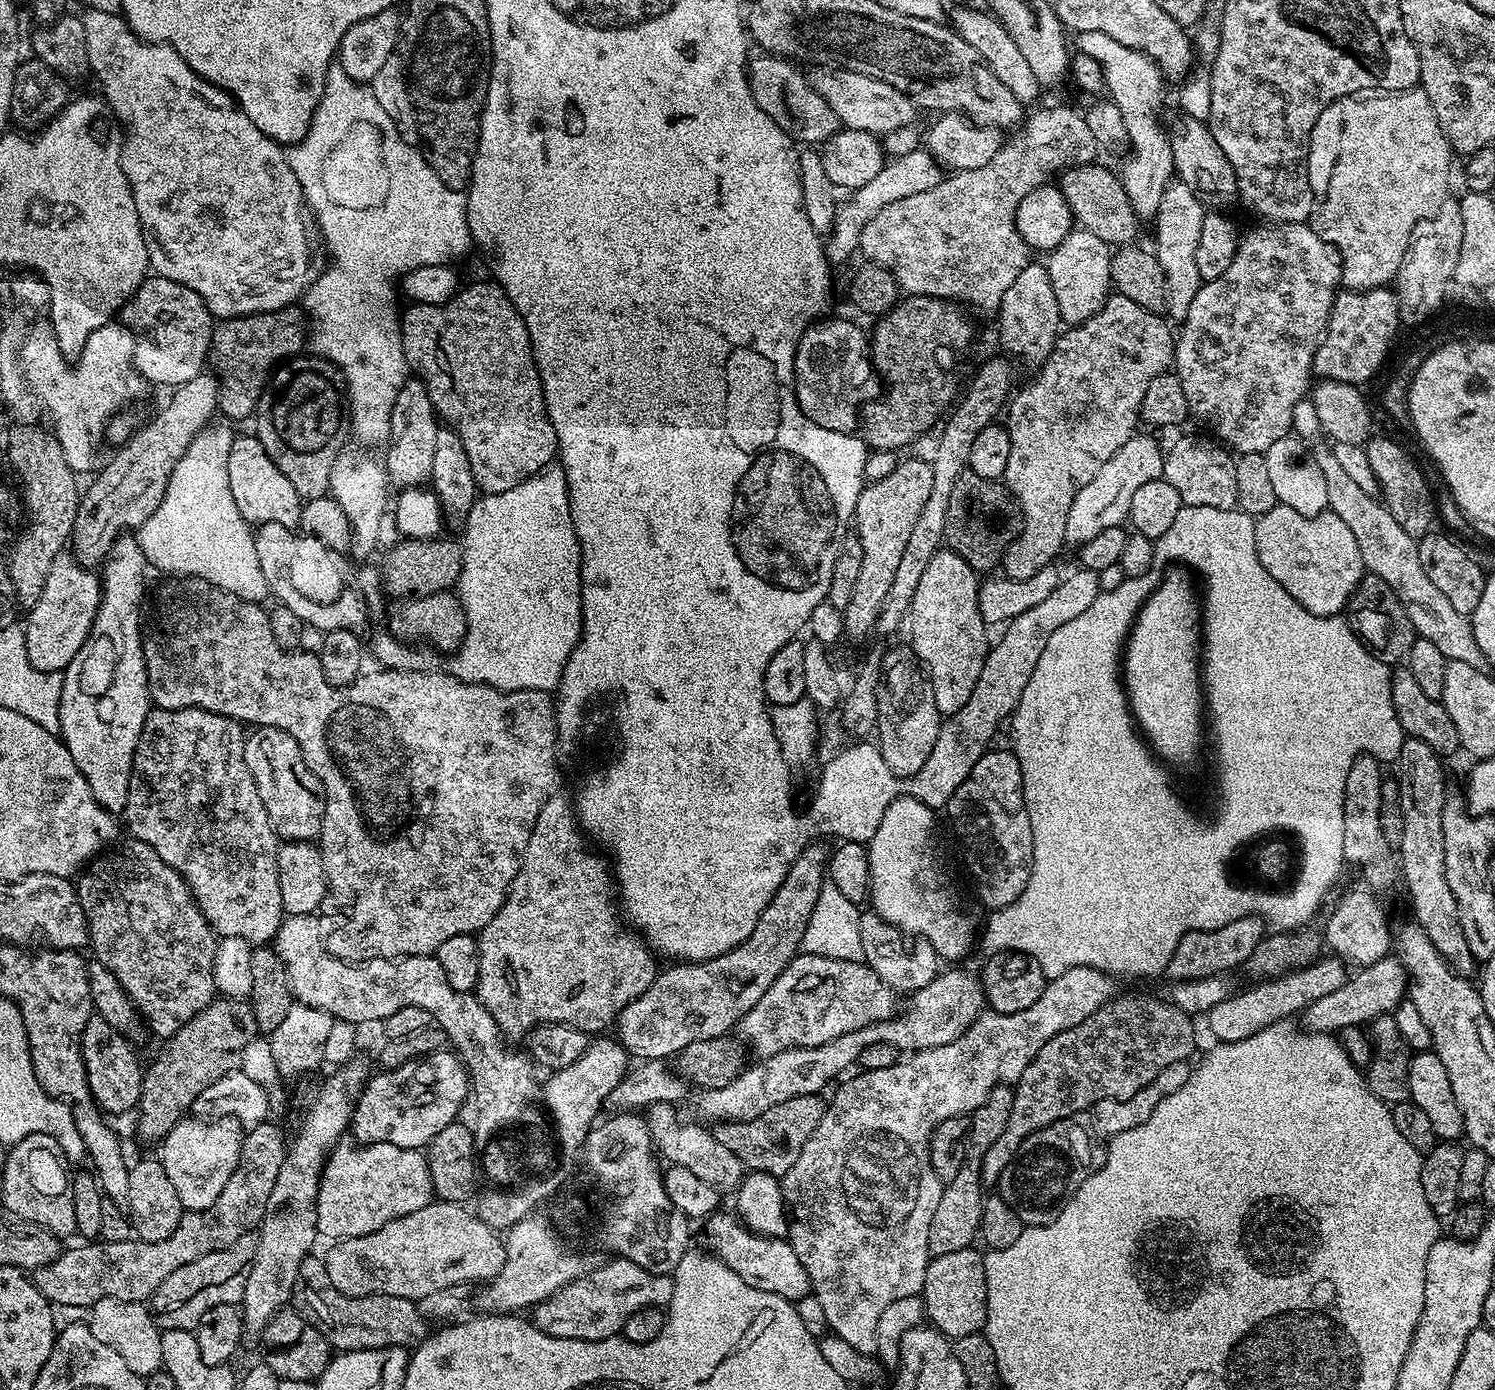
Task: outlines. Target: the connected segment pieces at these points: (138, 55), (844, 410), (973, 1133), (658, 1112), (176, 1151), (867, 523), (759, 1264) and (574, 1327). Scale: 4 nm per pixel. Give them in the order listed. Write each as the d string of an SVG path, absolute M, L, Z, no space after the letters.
M90 8L83 13L82 19L86 26L86 54L91 75L96 75L101 88L99 91L111 115L123 125L124 145L120 148L120 165L132 187L134 206L138 210L151 271L157 276L170 278L194 290L194 294L202 298L213 317L220 320L229 320L235 316L253 316L256 312L277 312L279 308L295 305L318 275L316 247L321 247L322 240L320 230L316 227L316 218L302 194L298 178L294 178L294 170L290 170L288 157L282 151L281 145L262 134L262 130L258 130L258 126L250 122L250 118L238 107L233 97L217 84L203 80L185 62L182 54L169 44L155 44L152 40L144 40L128 27L128 21L123 15L114 12Z
M821 319L811 324L802 334L796 347L794 370L796 371L796 397L798 406L810 422L822 426L826 432L855 433L862 420L862 405L877 395L878 376L872 366L870 340L852 320Z
M1001 1086L990 1090L986 1102L971 1113L968 1122L968 1150L964 1154L964 1165L957 1176L944 1184L942 1198L938 1198L938 1210L934 1210L934 1218L928 1227L928 1242L933 1253L949 1252L973 1247L980 1231L982 1206L985 1193L980 1192L980 1159L986 1154L988 1147L1002 1134L1010 1114L1013 1089Z
M670 1104L647 1105L646 1123L655 1151L659 1154L661 1152L668 1159L669 1165L691 1170L697 1178L706 1182L706 1186L717 1190L735 1189L746 1170L740 1159L730 1154L730 1150L726 1150L726 1146L722 1146L722 1142L718 1142L718 1138L714 1138L714 1134L707 1127L698 1122L691 1124L688 1120L680 1120L676 1111Z
M187 1116L180 1120L170 1134L164 1137L160 1144L162 1147L160 1161L166 1174L169 1175L170 1182L173 1183L174 1190L178 1193L178 1200L182 1202L185 1211L200 1212L214 1204L215 1199L226 1186L226 1182L230 1180L230 1175L237 1168L243 1137L244 1132L239 1120L232 1117L217 1117L207 1122L205 1119L194 1116Z
M901 459L882 478L882 482L865 483L858 494L854 517L854 536L862 546L862 570L858 570L858 582L854 582L854 594L842 609L844 636L860 640L876 627L880 610L888 600L890 586L894 586L894 573L902 559L902 550L910 538L910 529L922 514L926 498L930 498L930 486L934 486L931 463L924 460Z
M717 1210L703 1221L704 1240L709 1248L707 1251L721 1263L730 1266L730 1270L734 1270L734 1274L738 1274L746 1286L754 1286L754 1290L773 1292L793 1302L809 1295L808 1275L787 1239L761 1236L746 1227L731 1211L728 1212Z
M608 1258L605 1264L597 1263L591 1272L580 1276L553 1296L535 1305L530 1312L531 1323L538 1330L554 1338L567 1340L605 1340L623 1333L626 1318L642 1308L667 1309L672 1297L671 1275L659 1276L642 1270L629 1260Z

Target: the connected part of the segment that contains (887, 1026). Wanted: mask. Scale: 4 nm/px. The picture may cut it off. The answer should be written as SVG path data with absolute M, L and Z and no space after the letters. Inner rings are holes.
M960 966L949 968L952 968L949 972L941 971L926 986L911 993L912 1005L890 1020L860 1030L850 1030L850 1034L842 1034L842 1038L834 1038L834 1042L826 1042L817 1048L791 1048L782 1050L782 1054L765 1056L752 1062L756 1064L749 1063L737 1074L734 1082L721 1088L703 1089L699 1093L700 1101L696 1104L696 1112L701 1116L699 1119L704 1122L708 1122L708 1119L712 1119L712 1122L753 1120L758 1118L758 1114L766 1114L770 1106L778 1106L778 1102L819 1093L819 1088L824 1087L828 1080L846 1071L851 1064L855 1065L866 1046L878 1042L886 1042L904 1054L952 1042L985 1011L986 1001L984 989L973 973L971 976L963 972Z

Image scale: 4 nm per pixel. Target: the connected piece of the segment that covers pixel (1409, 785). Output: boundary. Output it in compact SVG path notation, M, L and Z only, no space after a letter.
M1408 736L1402 742L1402 750L1399 752L1399 754L1397 754L1394 764L1395 767L1400 767L1398 783L1400 785L1400 801L1402 802L1402 842L1398 846L1398 872L1402 877L1402 884L1404 880L1405 890L1408 891L1408 900L1410 903L1412 903L1413 910L1416 911L1416 916L1414 916L1415 923L1420 924L1422 926L1422 930L1426 930L1426 934L1430 938L1430 942L1434 942L1434 946L1438 950L1438 954L1442 954L1444 961L1450 964L1454 971L1461 974L1475 973L1478 968L1478 961L1470 954L1470 946L1466 946L1466 934L1464 933L1464 928L1460 924L1460 911L1458 910L1458 902L1454 898L1454 893L1450 891L1450 882L1446 882L1446 850L1444 849L1444 835L1442 834L1442 814L1444 813L1446 797L1449 795L1449 793L1447 794L1448 784L1446 781L1444 781L1445 761L1437 754L1437 752L1430 750L1430 746L1426 746L1426 742L1422 742L1413 736Z

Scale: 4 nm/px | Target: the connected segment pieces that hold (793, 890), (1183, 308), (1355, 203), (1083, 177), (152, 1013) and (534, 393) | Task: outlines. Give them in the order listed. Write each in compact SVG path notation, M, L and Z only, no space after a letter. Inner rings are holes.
M827 843L806 844L796 856L782 886L766 910L762 910L750 938L734 946L734 950L718 954L718 958L676 962L665 972L664 969L657 971L654 982L650 982L646 991L616 1015L614 1036L629 1057L640 1062L667 1061L690 1046L690 1042L729 1035L739 1025L740 1019L758 1006L758 998L774 986L774 978L778 978L778 974L782 974L782 970L786 970L788 963L801 951L800 942L814 902L818 900L826 880L830 848L824 844Z
M1179 178L1173 179L1164 188L1162 202L1158 206L1158 214L1154 218L1154 225L1156 224L1154 251L1162 266L1168 287L1164 308L1167 315L1173 321L1176 319L1176 322L1184 321L1190 302L1194 302L1194 294L1198 294L1202 283L1195 255L1198 254L1198 238L1202 238L1202 222L1205 215L1206 205L1203 199Z
M1417 86L1407 88L1405 92L1377 91L1375 94L1343 96L1322 110L1316 126L1320 130L1337 128L1340 131L1328 190L1314 212L1316 233L1340 251L1340 278L1345 289L1365 292L1391 285L1396 271L1402 266L1414 230L1423 220L1438 214L1450 196L1448 175L1452 172L1454 153L1438 122L1438 114L1434 114L1434 106L1423 88Z
M1081 163L1074 168L1065 168L1058 176L1058 187L1066 198L1072 211L1072 219L1083 231L1098 234L1102 242L1110 246L1123 246L1133 243L1136 231L1142 227L1142 221L1136 215L1130 198L1126 196L1123 179L1100 164Z
M131 838L125 840L125 844L117 843L115 846L109 847L103 854L97 855L79 873L78 879L75 881L76 893L80 899L82 910L86 914L88 944L90 949L92 948L93 954L96 955L93 956L95 963L106 966L106 970L110 970L110 974L114 974L114 978L118 978L118 982L126 990L126 994L133 1004L135 1004L136 1011L140 1013L146 1028L148 1024L149 1030L154 1035L167 1038L173 1036L178 1030L182 1030L182 1026L186 1026L186 1022L190 1022L190 1018L194 1018L202 1010L206 1010L206 1006L217 999L216 946L218 937L216 931L206 922L206 918L202 914L202 910L197 906L196 899L192 896L192 890L182 878L182 874L178 874L178 870L166 866L166 862L162 862L162 858L158 858L158 854L146 842Z
M495 282L467 284L465 283L456 295L451 296L445 304L417 304L412 302L407 305L408 309L403 309L400 318L402 350L409 369L419 379L423 380L437 417L445 425L455 428L458 438L462 438L462 446L466 446L466 454L470 458L470 470L474 470L474 482L477 489L484 494L502 494L502 490L514 490L514 486L518 486L518 482L526 482L526 478L537 476L547 464L553 463L554 457L557 455L556 435L548 412L544 409L544 391L542 390L540 375L536 369L536 360L532 357L532 343L528 337L526 322L518 314L518 310L510 302L508 295L500 289L499 284Z

